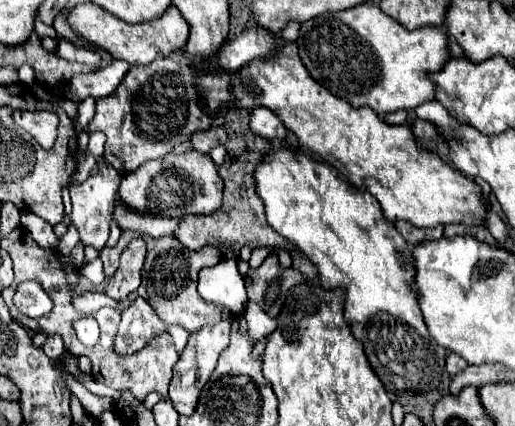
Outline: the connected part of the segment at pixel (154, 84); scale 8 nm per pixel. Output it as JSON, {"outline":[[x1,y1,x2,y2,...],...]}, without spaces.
{"outline":[[158,58,150,66,130,66,126,78,114,94,96,100,96,114,88,124,88,132,106,134,104,158,120,174,134,172,142,162,156,160,172,152,180,142,188,142,196,130,214,124,212,114,194,86,194,68,174,58]]}

